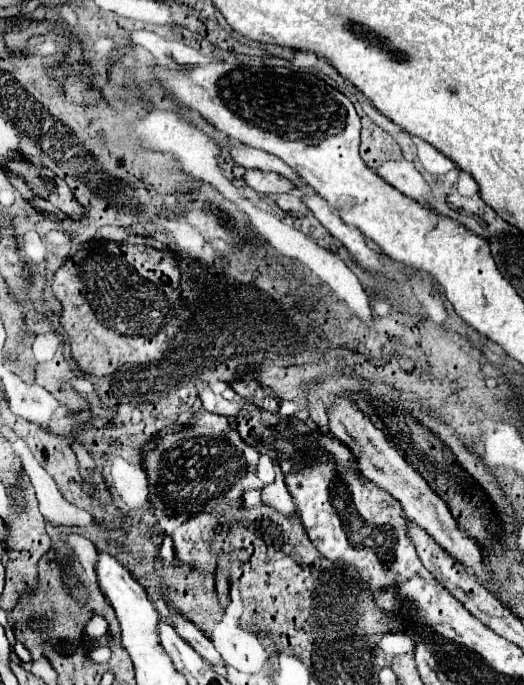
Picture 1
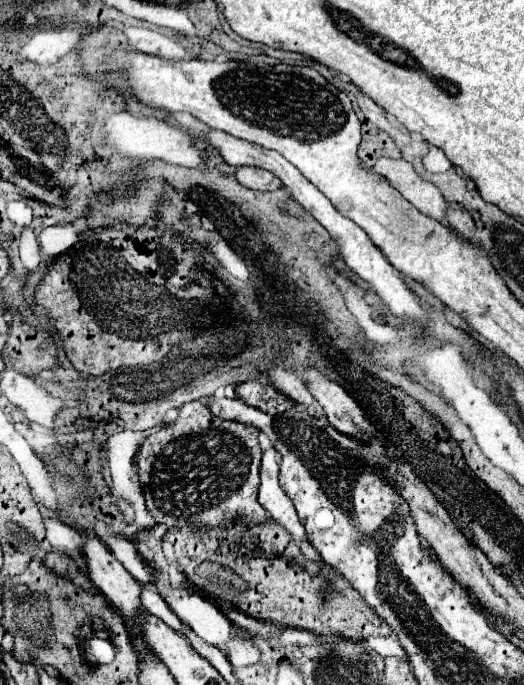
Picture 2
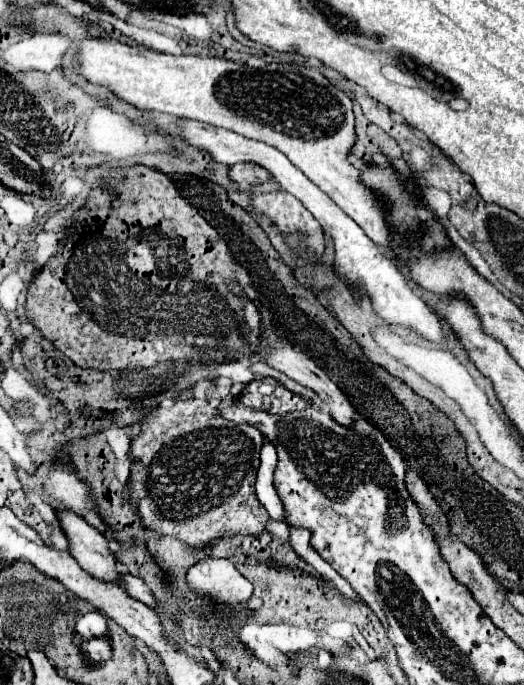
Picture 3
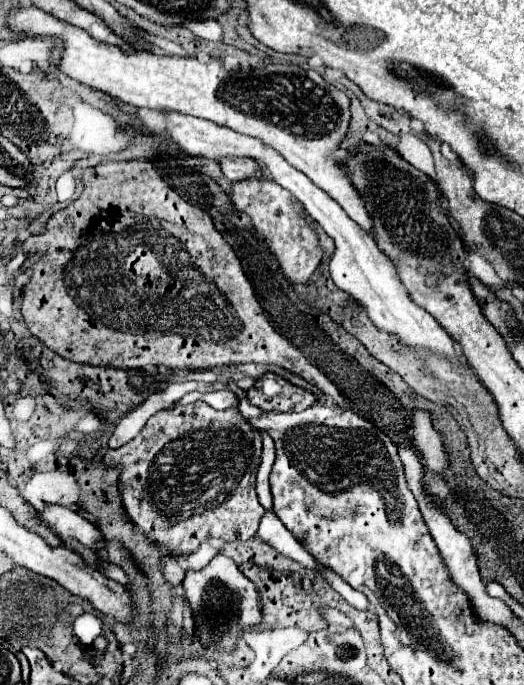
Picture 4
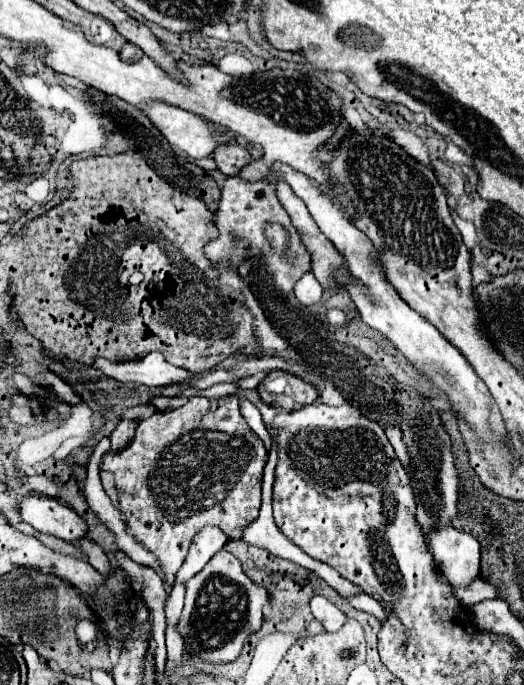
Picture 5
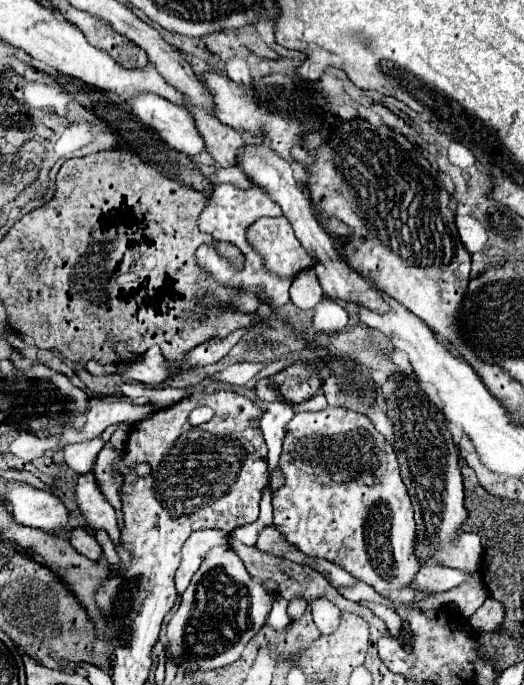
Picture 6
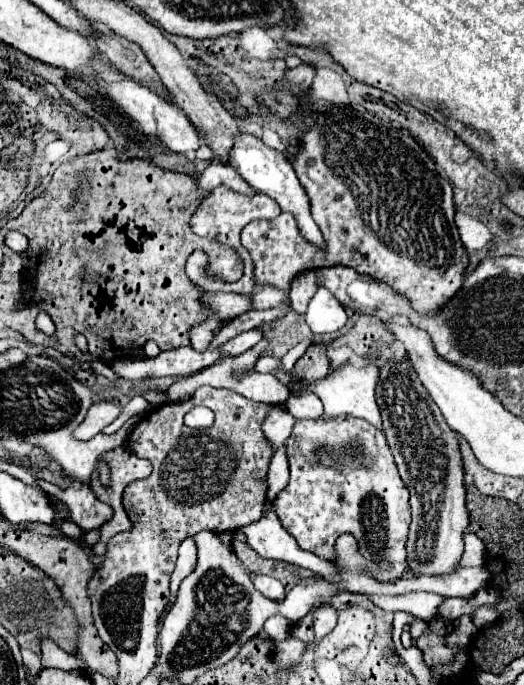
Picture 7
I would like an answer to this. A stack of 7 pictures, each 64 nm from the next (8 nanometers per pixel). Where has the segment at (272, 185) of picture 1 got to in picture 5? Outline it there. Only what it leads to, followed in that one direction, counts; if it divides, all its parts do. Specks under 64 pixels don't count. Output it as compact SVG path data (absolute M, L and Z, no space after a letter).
M230 140L230 144L220 144L214 154L212 154L218 170L226 176L236 174L242 166L246 166L250 162L250 152L238 142L238 140Z

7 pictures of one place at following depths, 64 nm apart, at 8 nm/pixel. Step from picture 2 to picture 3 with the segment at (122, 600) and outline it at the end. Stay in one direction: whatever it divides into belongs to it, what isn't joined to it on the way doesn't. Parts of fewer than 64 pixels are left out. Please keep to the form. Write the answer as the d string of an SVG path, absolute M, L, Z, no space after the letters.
M58 510L56 516L68 538L68 550L78 560L80 568L92 576L100 576L100 580L116 582L124 568L118 568L104 534L70 510Z

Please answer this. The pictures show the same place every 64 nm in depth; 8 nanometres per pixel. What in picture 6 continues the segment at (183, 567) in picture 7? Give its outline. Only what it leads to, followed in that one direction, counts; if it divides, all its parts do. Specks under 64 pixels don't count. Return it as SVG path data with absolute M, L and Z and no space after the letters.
M200 530L200 532L194 532L184 542L182 562L180 562L180 568L176 570L176 576L174 576L178 594L182 594L186 590L192 574L200 568L204 554L216 544L228 544L228 534L224 534L220 530Z

